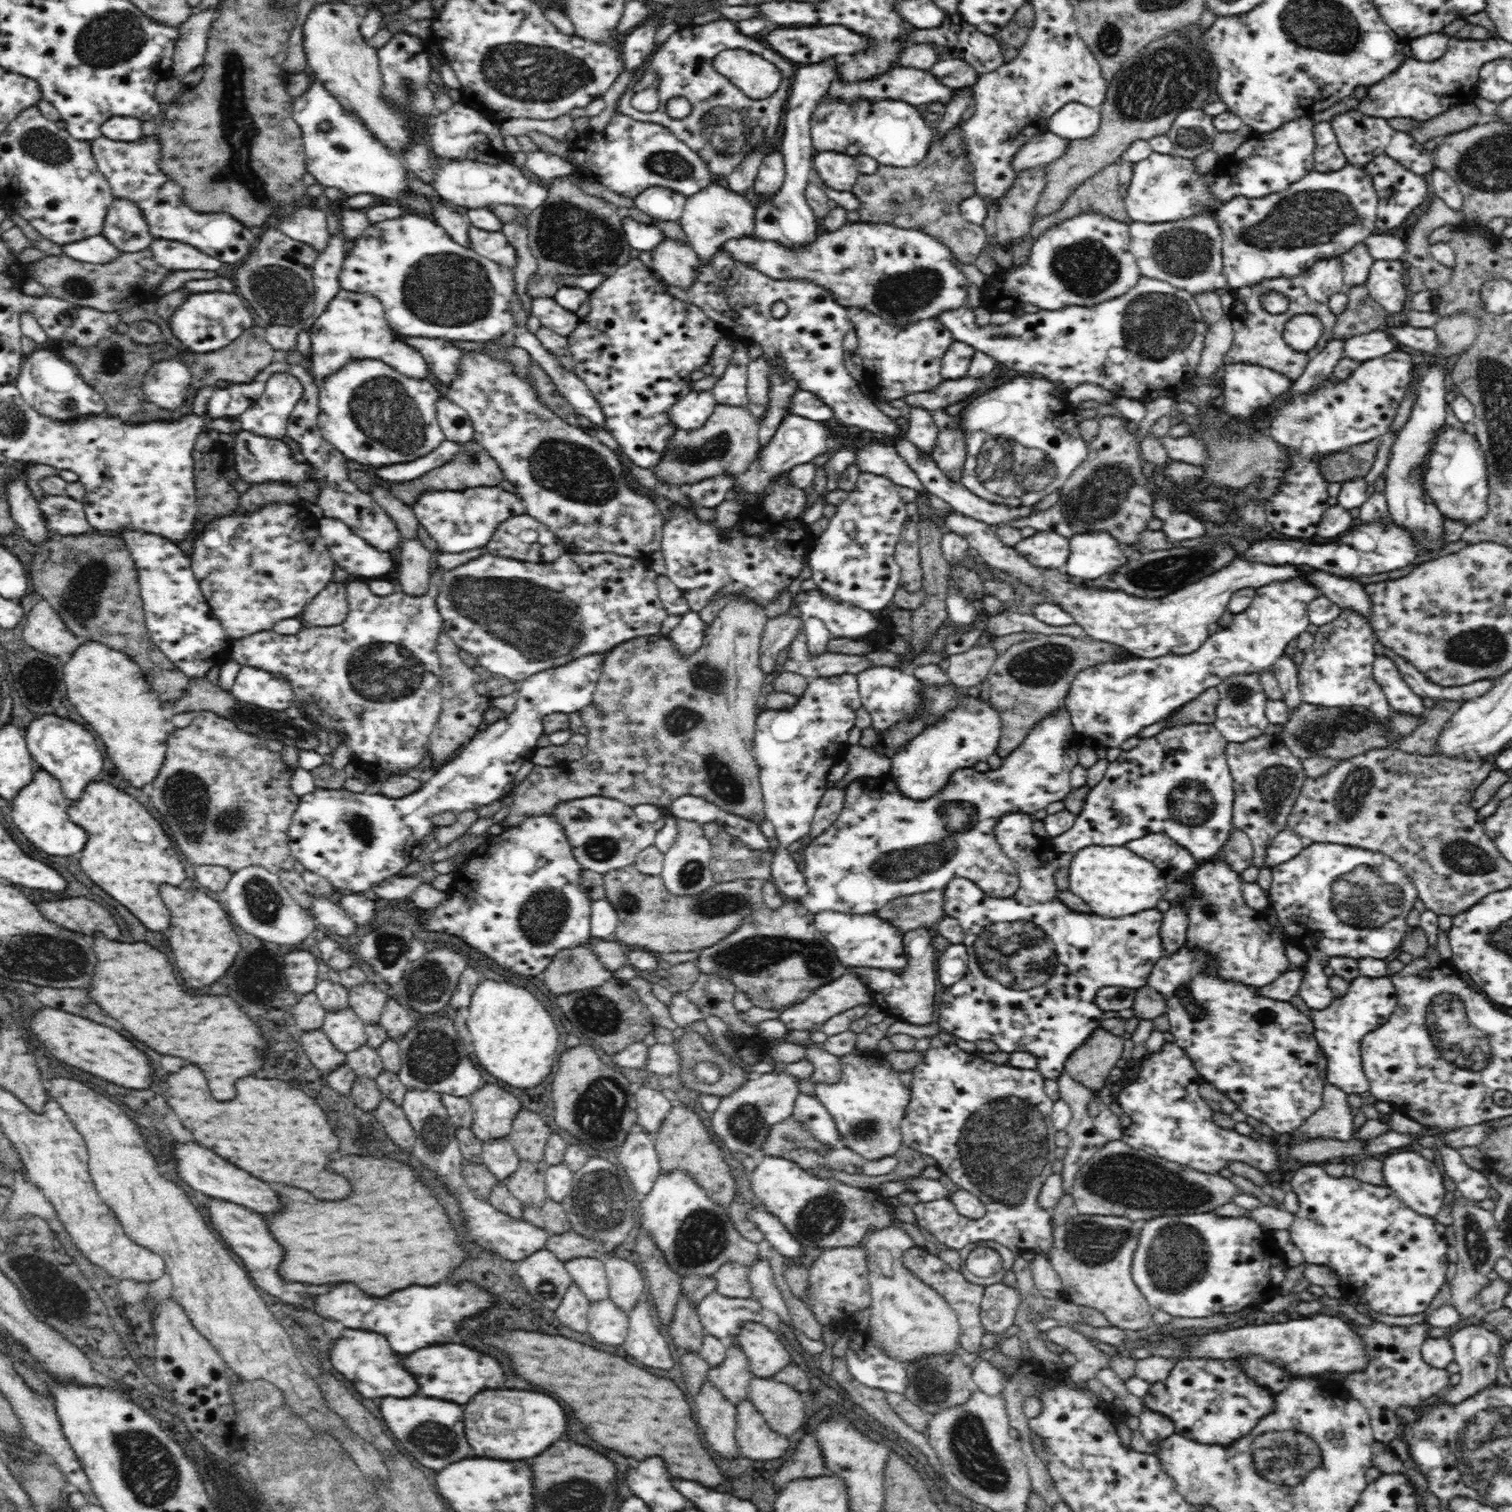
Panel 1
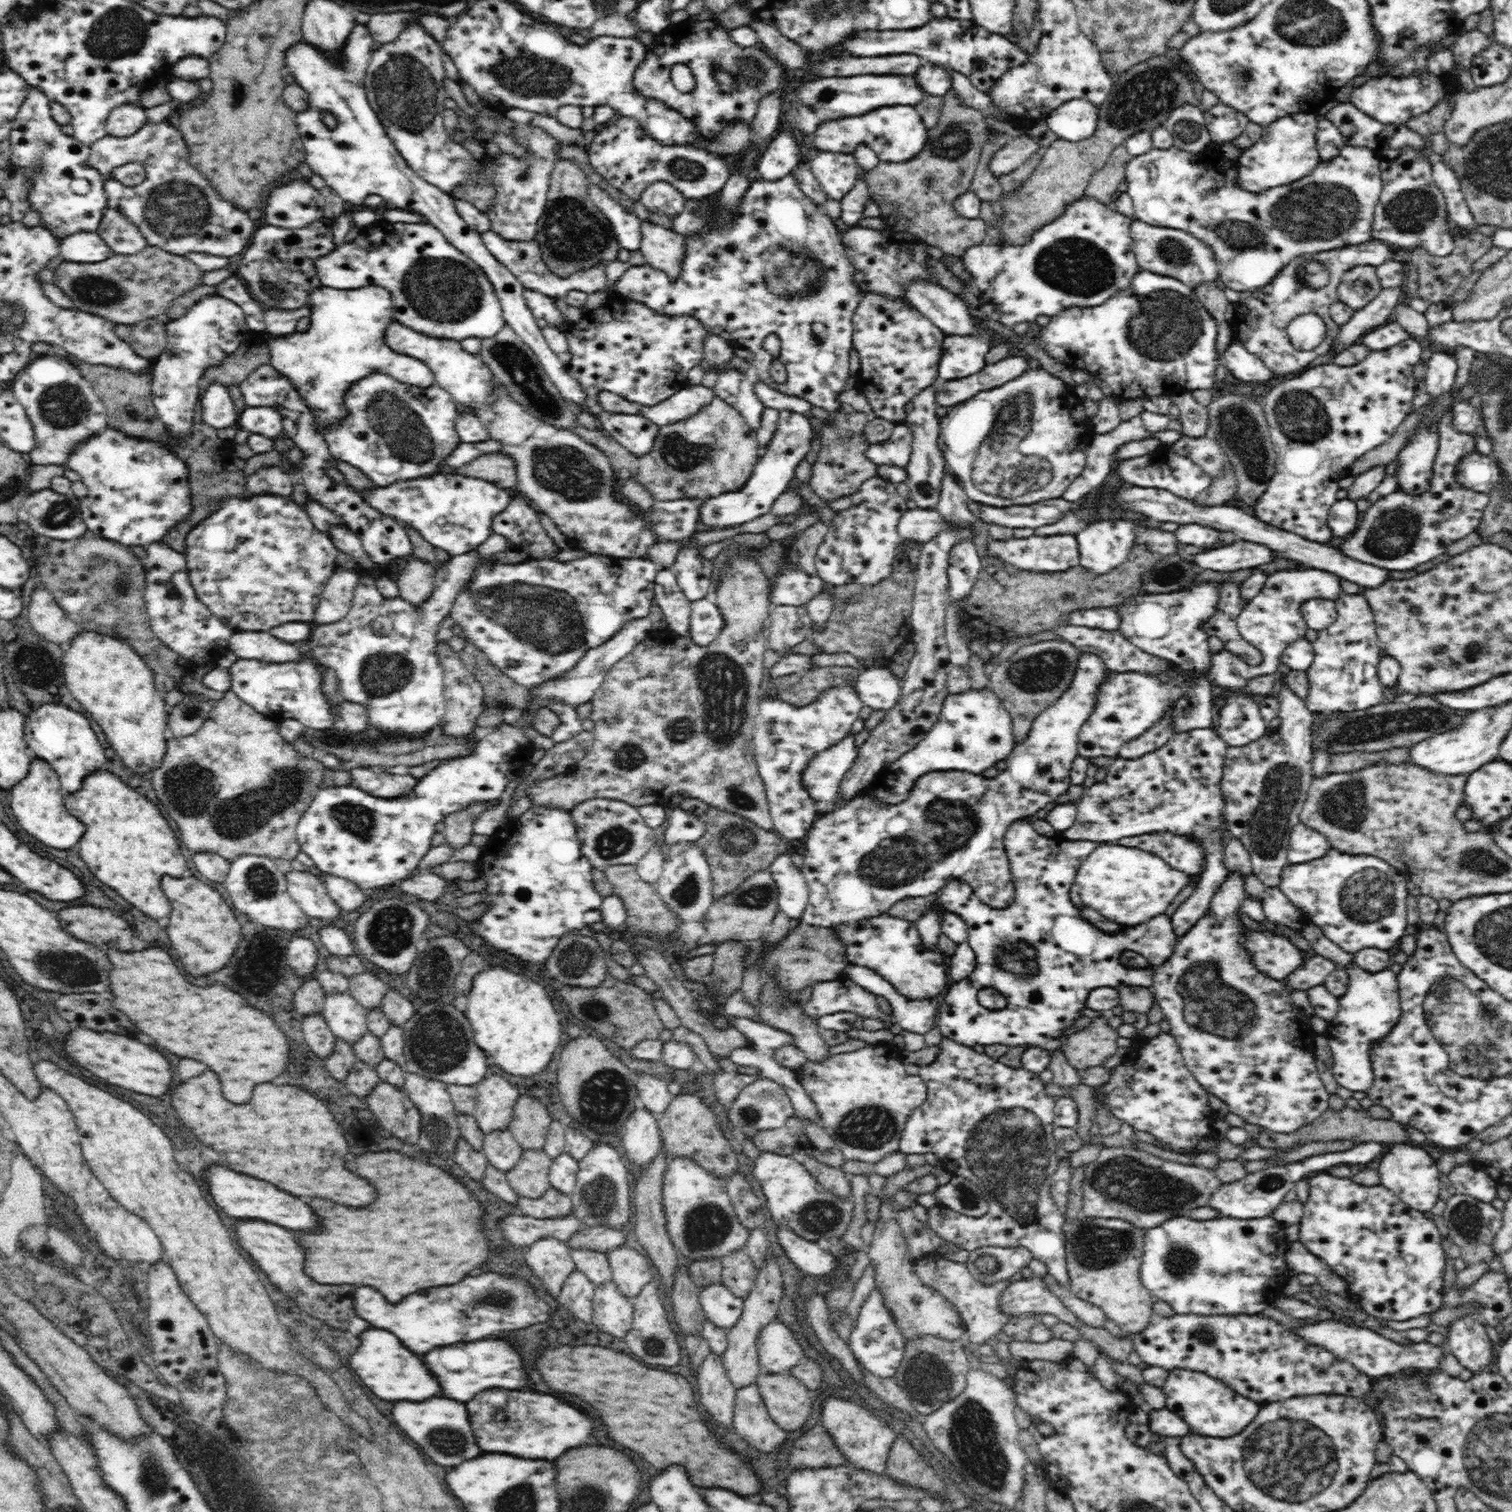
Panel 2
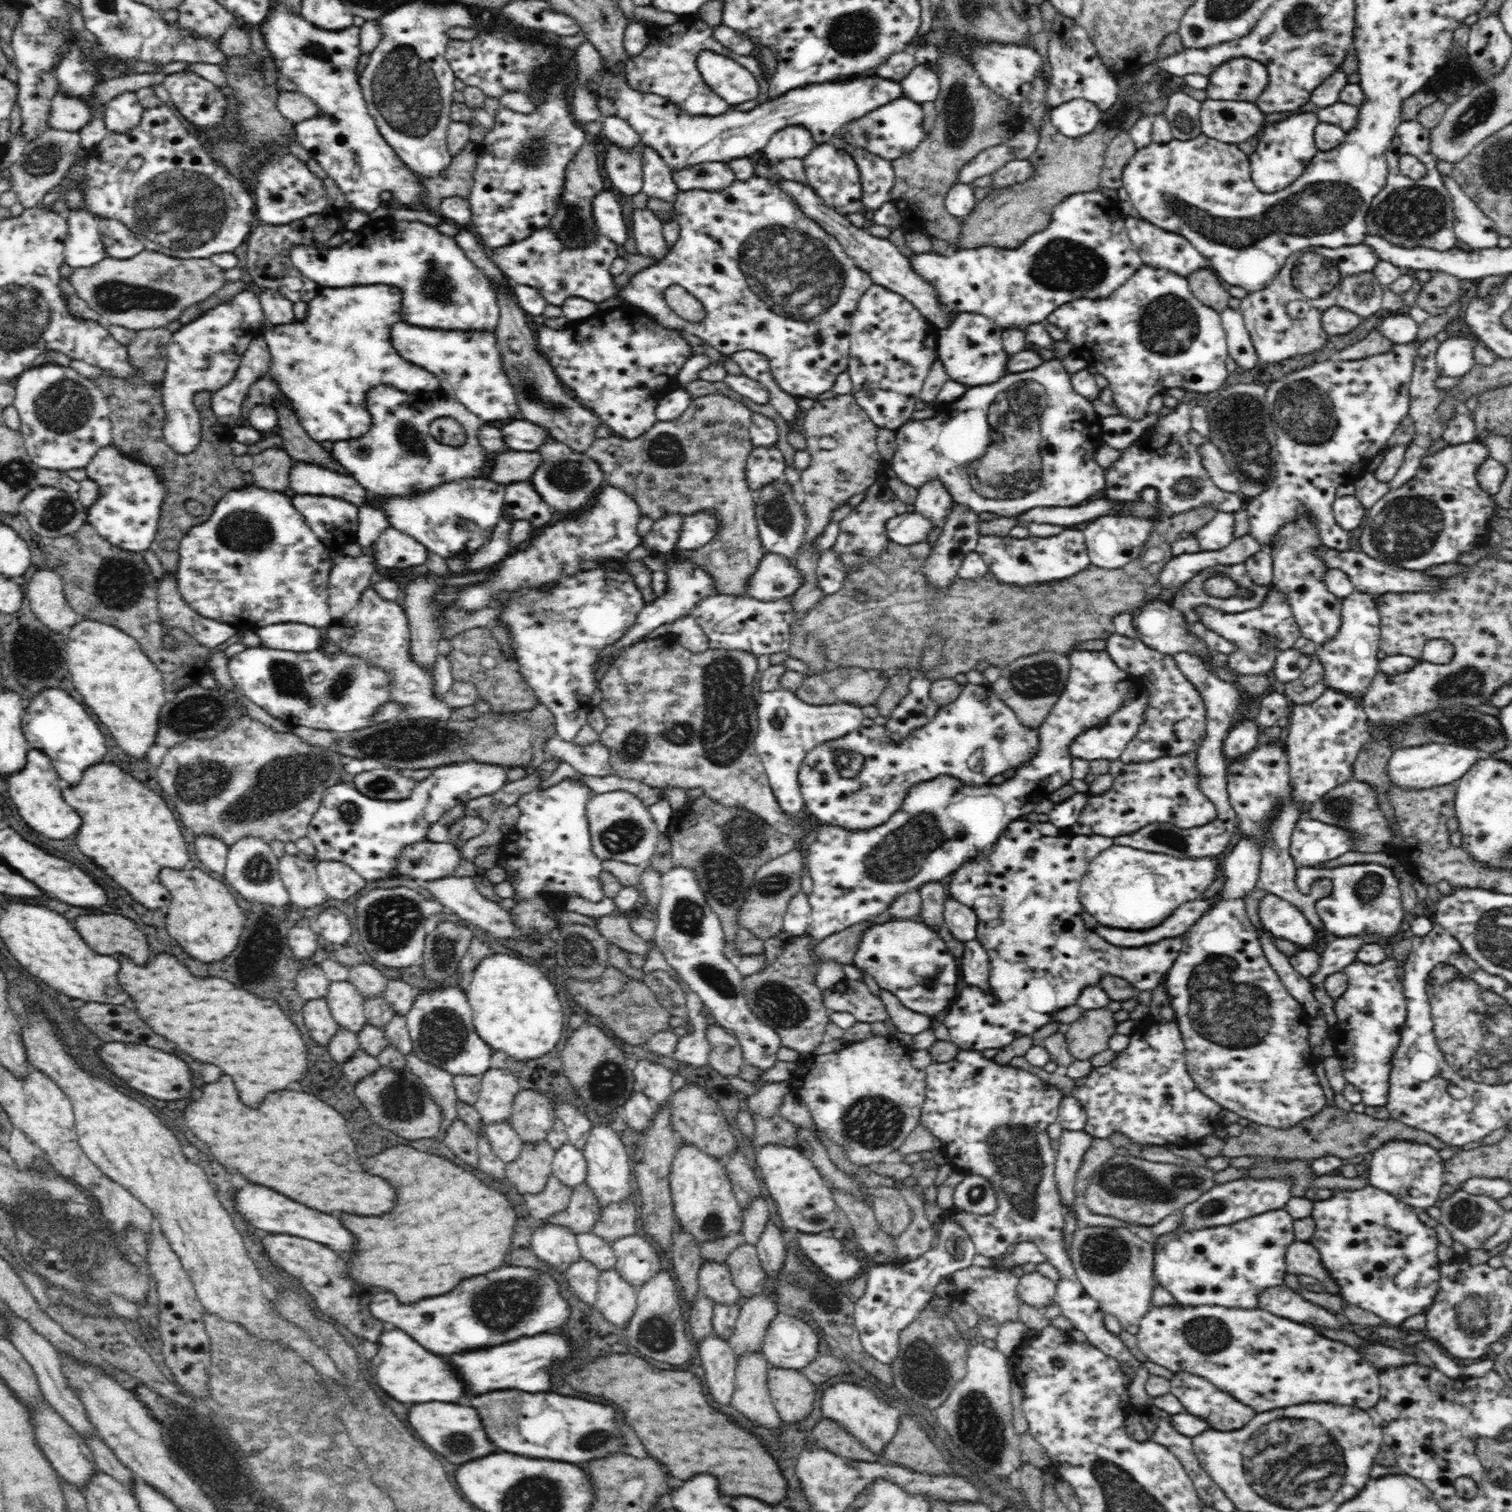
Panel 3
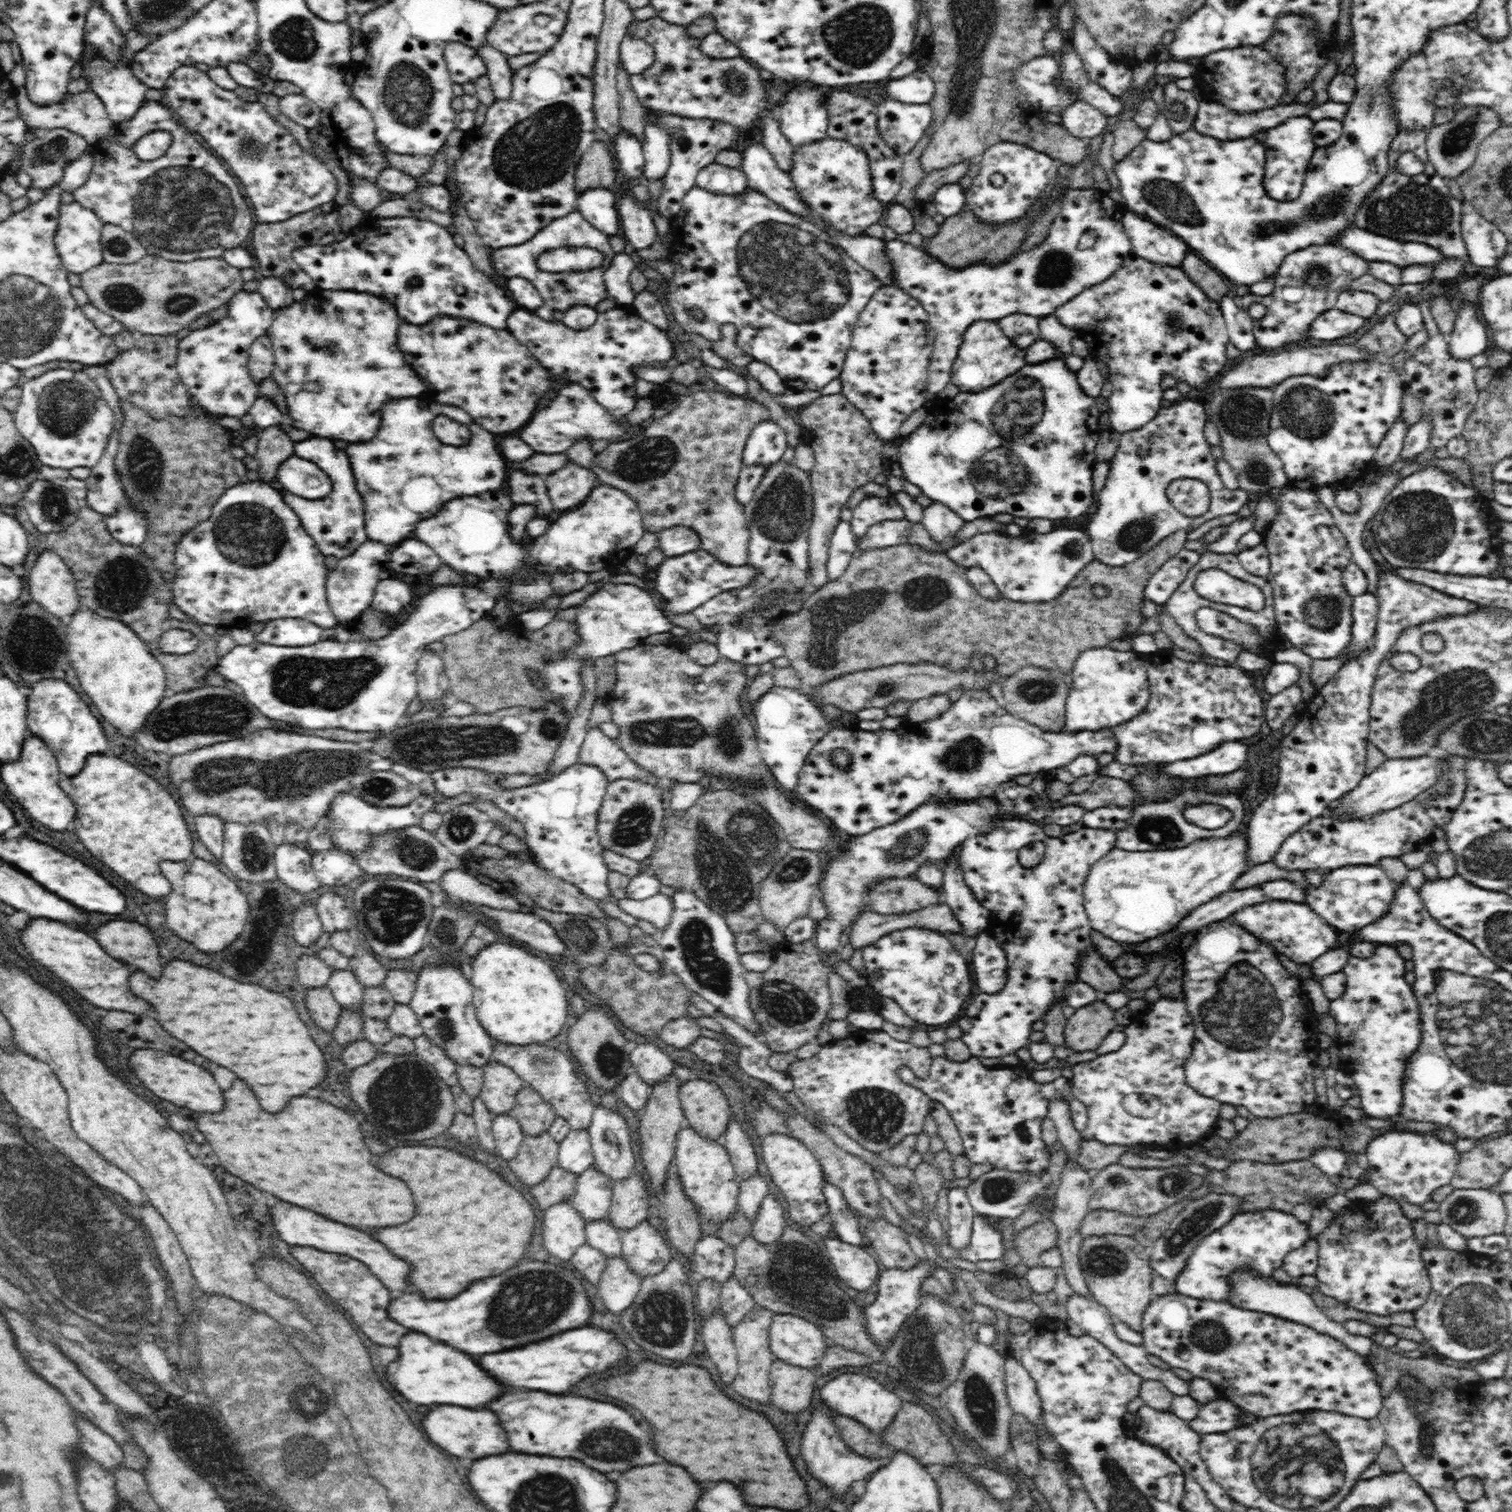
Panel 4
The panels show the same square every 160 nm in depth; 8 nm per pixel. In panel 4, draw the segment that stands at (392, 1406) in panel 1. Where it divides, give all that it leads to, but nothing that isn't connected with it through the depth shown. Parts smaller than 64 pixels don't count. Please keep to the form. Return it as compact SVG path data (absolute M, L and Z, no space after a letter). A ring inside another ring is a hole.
M438 1406L432 1408L424 1420L422 1426L432 1442L436 1442L446 1452L458 1456L458 1458L484 1458L484 1454L504 1454L508 1452L506 1432L500 1428L498 1416L488 1410L470 1410L462 1406Z

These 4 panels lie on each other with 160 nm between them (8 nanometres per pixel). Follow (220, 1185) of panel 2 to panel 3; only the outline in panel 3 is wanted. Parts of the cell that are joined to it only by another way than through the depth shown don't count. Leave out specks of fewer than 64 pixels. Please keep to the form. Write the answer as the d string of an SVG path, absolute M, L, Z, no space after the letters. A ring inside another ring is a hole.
M246 1184L244 1188L238 1190L236 1198L234 1198L234 1206L236 1210L248 1220L252 1222L256 1228L266 1230L270 1234L294 1234L300 1238L308 1238L320 1244L330 1246L332 1250L340 1250L340 1252L352 1252L354 1246L354 1238L352 1234L342 1226L342 1222L326 1212L318 1212L312 1210L308 1206L302 1206L266 1186L258 1186L258 1184Z

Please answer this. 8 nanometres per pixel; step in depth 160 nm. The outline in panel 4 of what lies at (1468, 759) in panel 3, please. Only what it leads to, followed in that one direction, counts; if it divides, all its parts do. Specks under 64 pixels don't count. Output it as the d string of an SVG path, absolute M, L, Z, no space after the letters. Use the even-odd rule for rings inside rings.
M1414 757L1412 760L1386 759L1382 766L1379 766L1370 775L1354 787L1354 790L1344 794L1338 801L1334 802L1327 811L1342 821L1366 820L1382 811L1389 811L1406 802L1416 798L1420 792L1434 786L1437 779L1442 775L1443 758Z

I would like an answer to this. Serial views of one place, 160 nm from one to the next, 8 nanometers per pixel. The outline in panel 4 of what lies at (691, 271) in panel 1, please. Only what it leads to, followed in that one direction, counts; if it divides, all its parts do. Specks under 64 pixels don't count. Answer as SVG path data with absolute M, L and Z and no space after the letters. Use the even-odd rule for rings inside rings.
M620 198L617 202L619 222L622 222L622 232L636 250L651 247L656 242L656 226L652 219L650 208L640 208L632 198Z

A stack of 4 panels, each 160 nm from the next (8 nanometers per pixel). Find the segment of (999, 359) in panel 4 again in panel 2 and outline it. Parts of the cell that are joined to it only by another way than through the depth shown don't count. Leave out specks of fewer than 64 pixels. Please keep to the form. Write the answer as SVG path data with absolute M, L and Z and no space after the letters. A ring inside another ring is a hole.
M974 317L980 332L974 336L948 336L942 340L938 376L944 380L959 379L976 374L986 366L986 356L992 350L992 329L982 323L983 319Z

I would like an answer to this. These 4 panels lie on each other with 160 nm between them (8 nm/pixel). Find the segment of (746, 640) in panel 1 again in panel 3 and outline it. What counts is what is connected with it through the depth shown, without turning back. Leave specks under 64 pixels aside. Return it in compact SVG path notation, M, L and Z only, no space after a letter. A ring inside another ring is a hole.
M708 394L693 398L690 406L678 418L666 422L657 420L652 428L648 428L648 432L634 440L612 434L607 438L595 438L585 450L586 455L600 465L608 484L630 495L641 513L654 522L670 514L683 517L696 512L717 514L717 534L708 544L691 553L692 564L714 579L717 596L744 596L746 586L766 555L757 528L755 492L750 490L746 481L746 460L754 447L749 433L752 413L743 403L726 395ZM641 641L628 649L620 652L615 658L606 674L598 682L598 687L602 691L603 699L598 705L604 713L606 728L599 734L599 741L609 750L609 757L614 776L620 779L636 780L652 788L702 788L704 795L709 796L718 804L724 806L737 806L744 808L760 818L763 818L772 828L782 834L789 835L797 844L804 835L808 834L798 827L793 816L786 814L780 808L776 796L772 792L771 786L766 777L766 771L762 761L757 757L754 746L754 737L757 733L758 715L757 700L752 696L752 684L758 674L758 659L754 654L742 650L719 650L709 648L706 651L694 653L683 648L678 642L672 643L668 648L663 648L656 641Z

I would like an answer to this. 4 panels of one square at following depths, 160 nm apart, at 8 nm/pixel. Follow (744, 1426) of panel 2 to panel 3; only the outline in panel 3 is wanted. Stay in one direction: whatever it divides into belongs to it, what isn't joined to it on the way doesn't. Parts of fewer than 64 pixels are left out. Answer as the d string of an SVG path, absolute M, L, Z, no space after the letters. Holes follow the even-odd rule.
M760 1350L748 1352L737 1358L736 1392L732 1406L758 1426L778 1428L778 1412L772 1406L767 1385L767 1372L772 1366Z

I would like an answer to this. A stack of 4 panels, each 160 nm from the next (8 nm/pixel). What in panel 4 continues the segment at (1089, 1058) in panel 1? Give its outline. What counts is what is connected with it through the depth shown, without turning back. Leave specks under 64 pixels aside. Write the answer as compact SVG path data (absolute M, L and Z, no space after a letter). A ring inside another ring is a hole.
M1102 997L1097 1002L1077 1009L1067 1020L1064 1030L1067 1047L1074 1053L1096 1051L1107 1034L1117 1026L1114 1012Z

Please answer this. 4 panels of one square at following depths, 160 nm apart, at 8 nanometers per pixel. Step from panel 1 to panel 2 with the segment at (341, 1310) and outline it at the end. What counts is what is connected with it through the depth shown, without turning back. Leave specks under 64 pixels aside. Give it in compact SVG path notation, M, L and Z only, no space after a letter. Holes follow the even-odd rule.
M494 1272L482 1274L478 1278L464 1278L454 1286L440 1286L420 1294L410 1294L396 1304L388 1302L378 1290L370 1286L358 1286L352 1292L352 1302L360 1318L364 1318L374 1328L390 1330L408 1350L416 1354L426 1354L432 1348L450 1346L456 1342L484 1340L486 1336L500 1334L502 1330L518 1330L546 1322L551 1310L548 1303L542 1301L524 1279ZM452 1296L466 1296L466 1300L452 1300Z

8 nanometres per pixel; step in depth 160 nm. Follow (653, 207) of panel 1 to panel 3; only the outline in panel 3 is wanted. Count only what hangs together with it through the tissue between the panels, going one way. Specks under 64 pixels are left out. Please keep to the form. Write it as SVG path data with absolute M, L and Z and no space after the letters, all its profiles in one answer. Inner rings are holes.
M651 146L644 147L642 156L643 187L641 191L649 198L673 203L678 196L679 188L671 177L670 168Z

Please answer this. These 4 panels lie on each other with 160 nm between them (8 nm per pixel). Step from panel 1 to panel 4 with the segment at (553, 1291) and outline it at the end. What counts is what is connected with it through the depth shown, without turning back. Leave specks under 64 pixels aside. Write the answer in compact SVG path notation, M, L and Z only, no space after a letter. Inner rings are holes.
M571 1201L550 1206L542 1216L542 1242L548 1254L570 1261L574 1251L586 1243L585 1224Z

